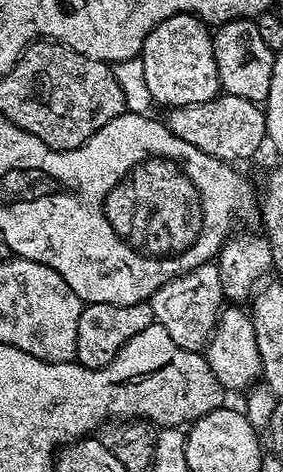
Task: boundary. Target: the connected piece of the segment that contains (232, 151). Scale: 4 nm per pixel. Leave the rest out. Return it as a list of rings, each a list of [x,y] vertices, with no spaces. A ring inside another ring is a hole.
[[[222,92],[215,99],[198,105],[178,105],[168,110],[167,124],[176,137],[199,147],[220,161],[241,163],[253,157],[266,144],[265,111],[258,102],[239,99],[239,95]]]

